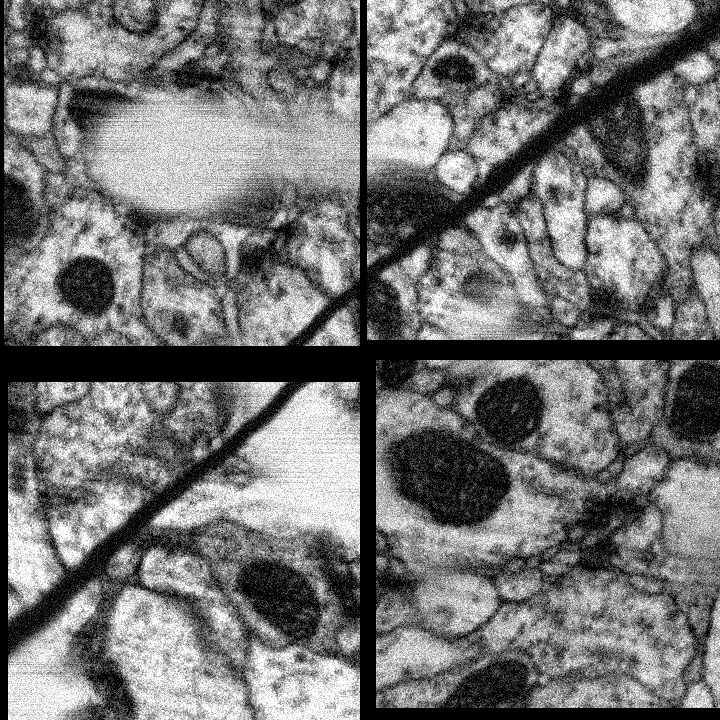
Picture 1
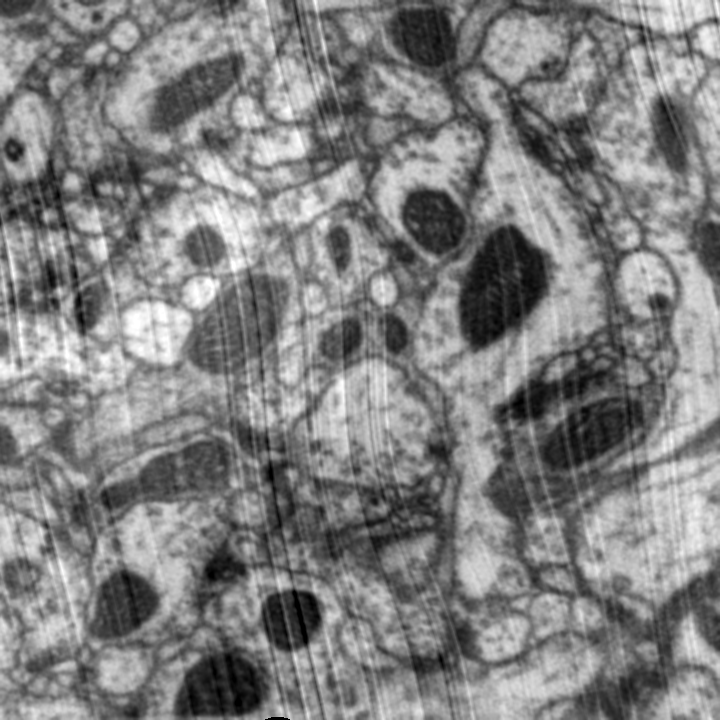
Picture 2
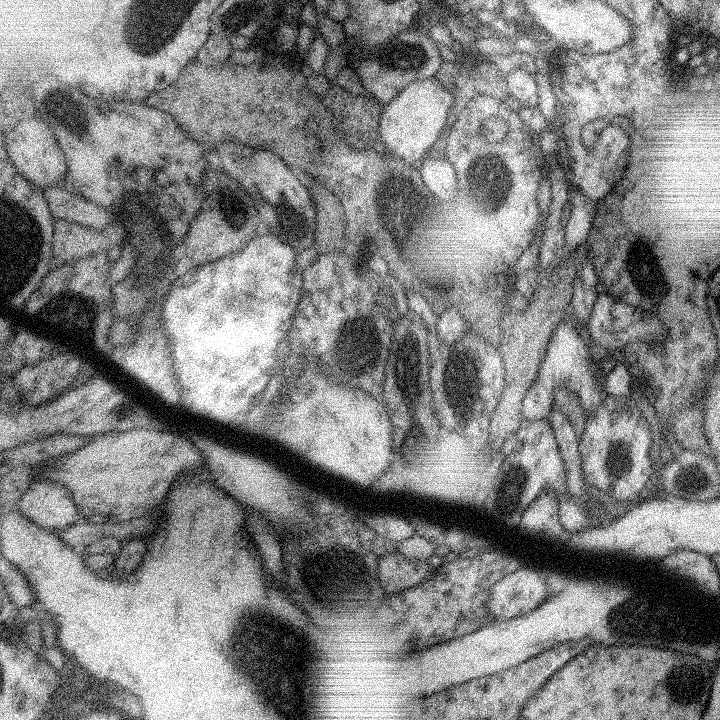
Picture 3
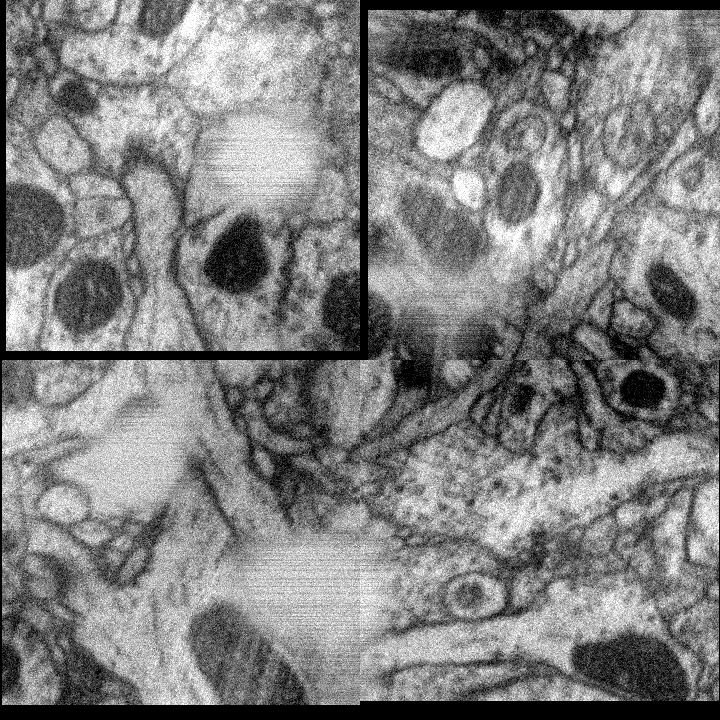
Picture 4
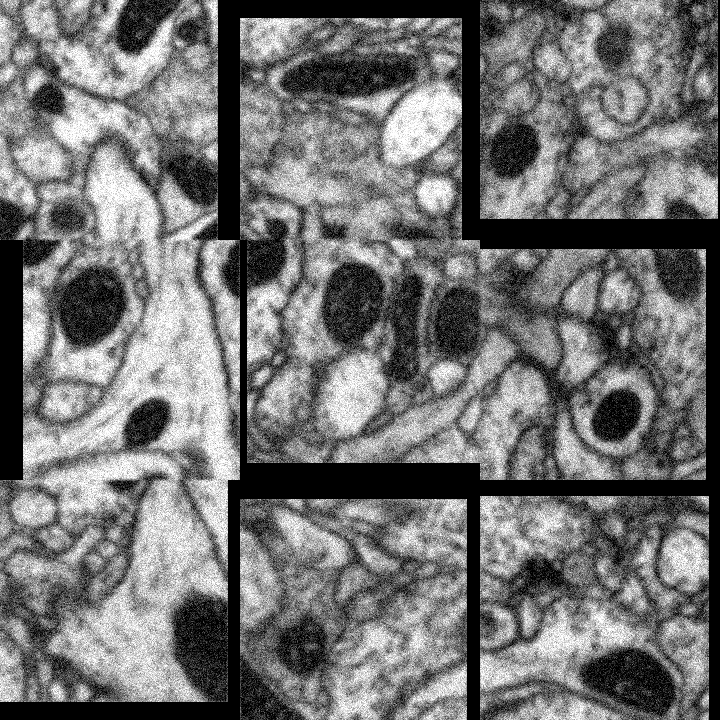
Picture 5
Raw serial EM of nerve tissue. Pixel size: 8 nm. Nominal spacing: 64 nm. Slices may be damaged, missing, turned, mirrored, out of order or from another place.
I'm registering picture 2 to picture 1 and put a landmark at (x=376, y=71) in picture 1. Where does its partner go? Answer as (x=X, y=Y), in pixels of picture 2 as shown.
(x=86, y=368)

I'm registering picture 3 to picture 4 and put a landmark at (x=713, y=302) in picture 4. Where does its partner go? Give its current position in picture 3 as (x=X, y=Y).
(x=695, y=296)

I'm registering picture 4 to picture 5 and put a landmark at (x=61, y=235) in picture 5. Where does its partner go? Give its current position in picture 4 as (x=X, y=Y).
(x=98, y=231)

